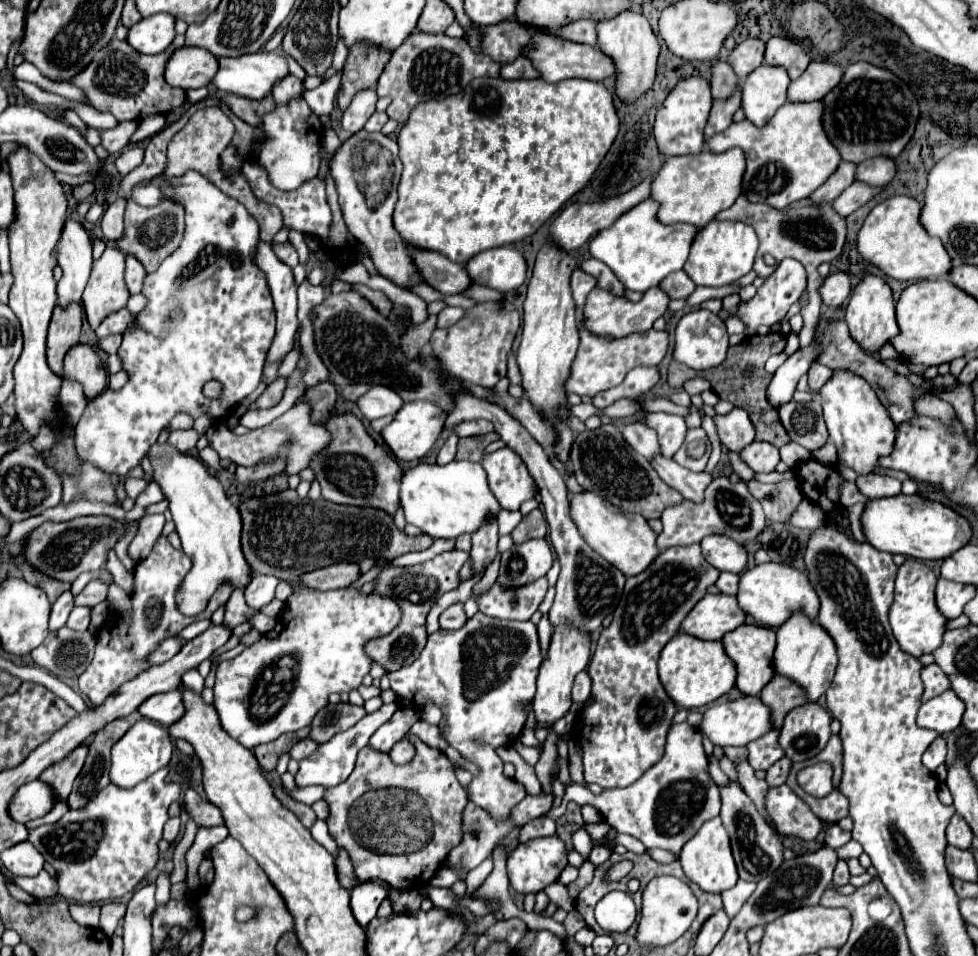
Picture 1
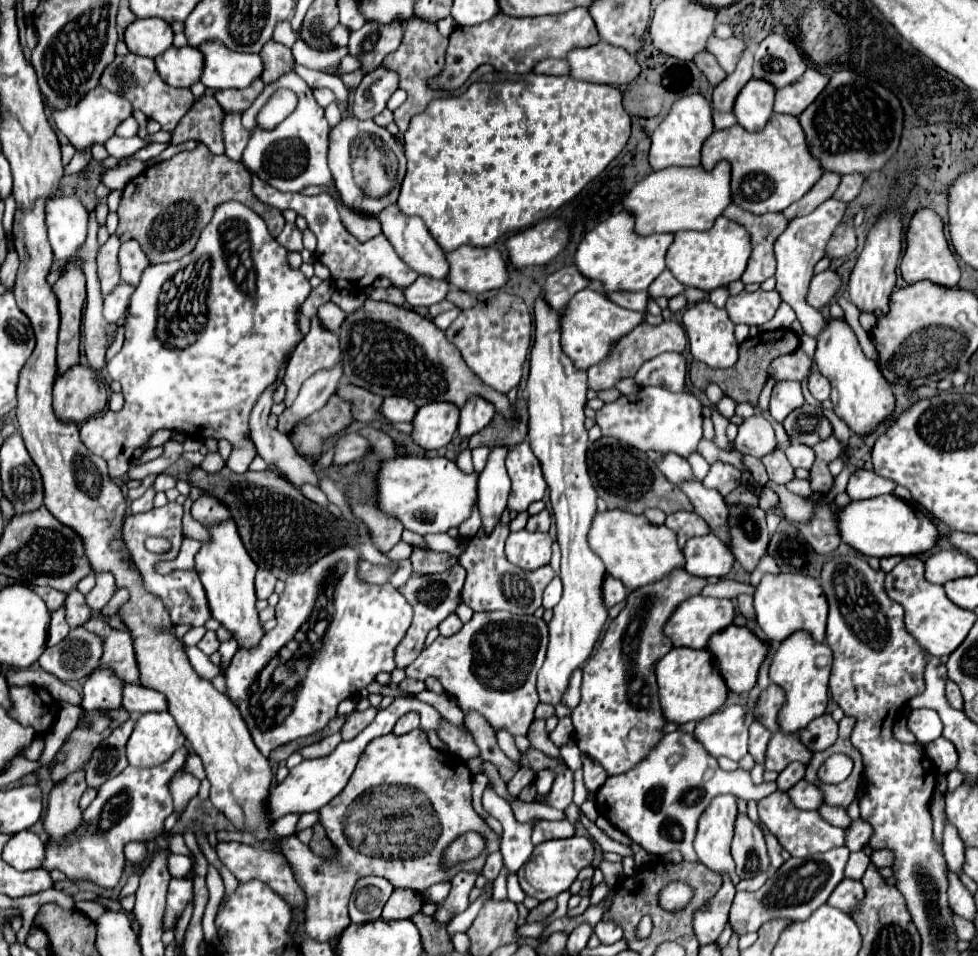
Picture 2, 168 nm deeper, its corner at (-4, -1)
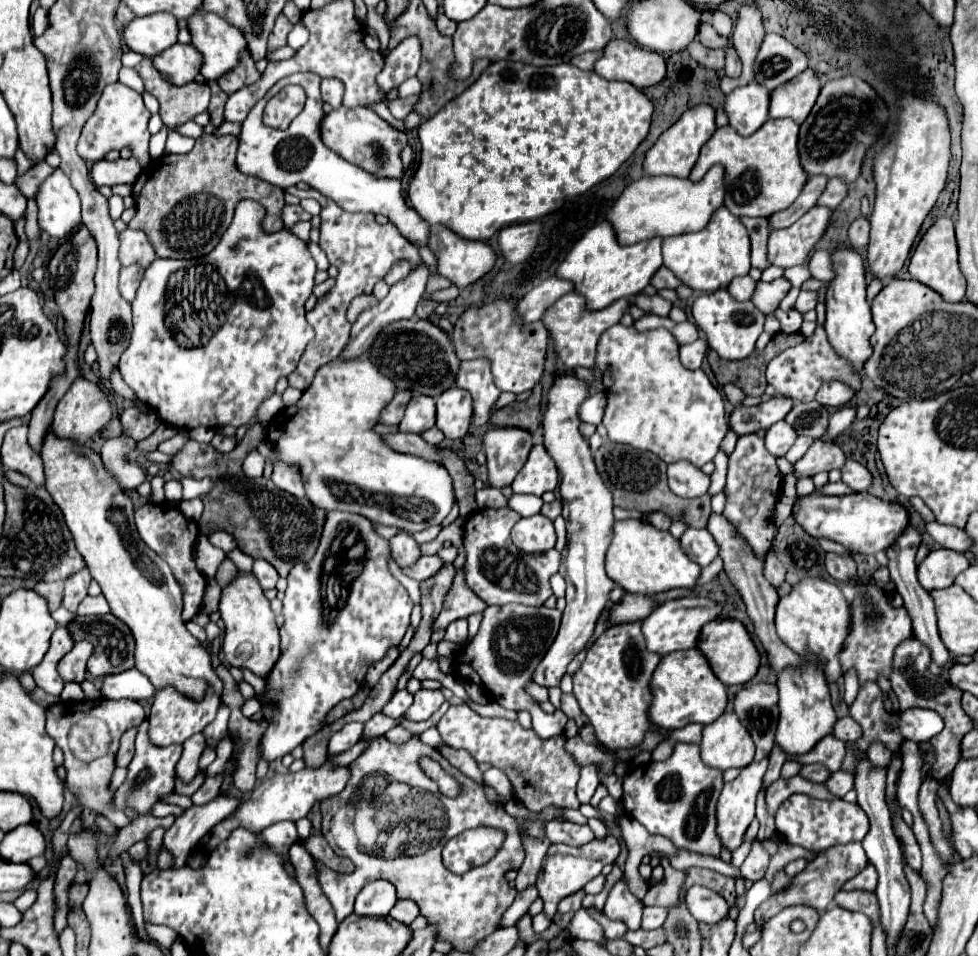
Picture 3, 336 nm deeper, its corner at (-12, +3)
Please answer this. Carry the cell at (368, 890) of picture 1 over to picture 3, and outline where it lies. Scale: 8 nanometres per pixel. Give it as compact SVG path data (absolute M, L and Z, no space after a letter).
M372 881L358 893L354 913L362 917L386 917L394 903L396 889L388 881Z

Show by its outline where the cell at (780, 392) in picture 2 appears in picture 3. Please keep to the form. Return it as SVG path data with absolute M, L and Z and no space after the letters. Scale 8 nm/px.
M772 397L766 403L756 407L738 405L730 415L730 429L736 435L756 433L760 429L768 429L776 421L784 419L784 415L792 409L792 401L788 397Z

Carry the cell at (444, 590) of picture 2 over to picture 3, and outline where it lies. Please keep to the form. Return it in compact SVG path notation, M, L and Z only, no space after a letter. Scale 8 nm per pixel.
M460 571L454 577L454 585L444 601L444 607L438 615L438 619L434 621L434 631L438 629L446 629L452 621L462 619L462 617L470 617L472 613L482 613L488 605L474 595L474 591L466 585L464 581L464 573Z

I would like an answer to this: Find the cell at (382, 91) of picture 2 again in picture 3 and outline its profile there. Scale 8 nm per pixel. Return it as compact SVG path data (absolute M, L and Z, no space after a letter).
M408 37L386 57L386 65L378 75L378 85L384 93L392 87L400 87L406 79L414 77L420 67L420 39Z

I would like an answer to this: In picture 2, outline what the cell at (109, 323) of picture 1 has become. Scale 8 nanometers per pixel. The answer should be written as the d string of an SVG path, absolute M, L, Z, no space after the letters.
M120 283L106 299L104 299L104 319L108 323L118 323L120 317L126 313L128 309L128 299L132 295L134 287Z

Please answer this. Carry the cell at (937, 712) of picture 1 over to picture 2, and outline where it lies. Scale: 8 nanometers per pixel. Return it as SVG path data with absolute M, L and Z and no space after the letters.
M914 709L908 717L908 729L916 735L920 743L926 745L942 735L940 715L936 715L936 711L932 709Z

